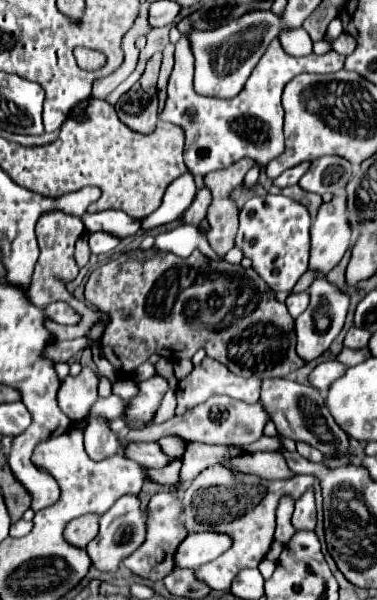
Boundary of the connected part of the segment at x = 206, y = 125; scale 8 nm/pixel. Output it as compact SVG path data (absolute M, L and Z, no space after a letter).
M180 37L176 43L174 53L174 71L168 81L168 97L162 113L158 115L160 121L176 123L186 133L186 147L184 147L184 163L192 175L204 177L210 171L222 169L232 165L242 157L256 159L260 165L266 165L274 157L284 151L284 135L282 135L282 119L284 109L280 103L284 85L300 75L300 73L334 73L340 71L344 65L344 55L330 49L324 55L306 55L306 57L292 57L286 55L280 47L278 39L274 39L266 53L262 55L260 63L254 67L252 75L246 81L246 87L232 99L218 99L218 97L204 97L198 95L192 87L192 73L194 73L194 57L186 37Z

